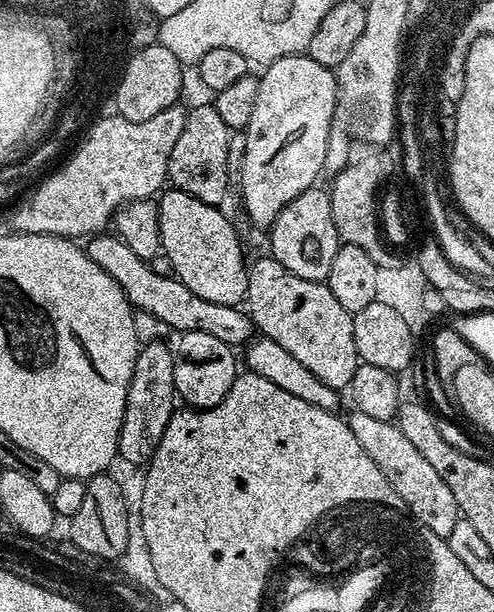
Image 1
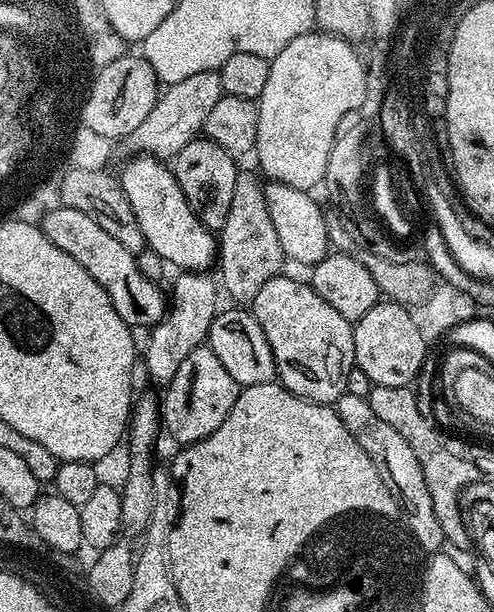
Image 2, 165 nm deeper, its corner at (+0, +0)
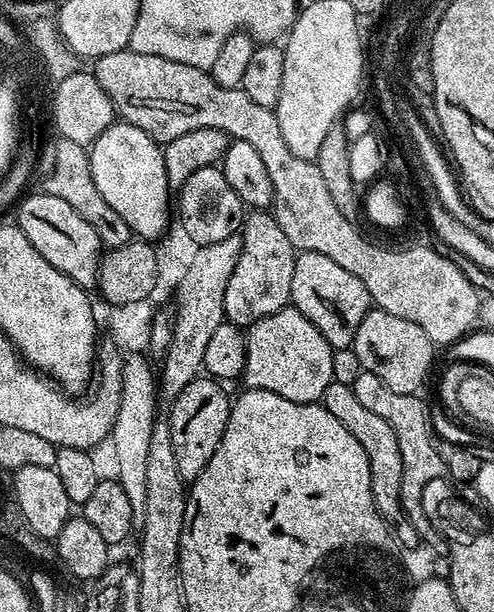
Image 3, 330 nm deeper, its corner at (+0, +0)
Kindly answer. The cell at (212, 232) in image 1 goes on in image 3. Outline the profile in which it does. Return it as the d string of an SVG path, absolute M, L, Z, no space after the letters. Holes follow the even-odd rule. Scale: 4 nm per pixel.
M112 123L90 146L88 165L94 186L141 240L159 241L170 224L170 189L161 145L138 126Z

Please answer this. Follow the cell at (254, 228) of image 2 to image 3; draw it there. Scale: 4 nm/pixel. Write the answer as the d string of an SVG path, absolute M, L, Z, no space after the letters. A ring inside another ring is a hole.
M264 210L251 211L245 217L240 237L239 257L226 284L223 308L224 317L229 323L244 328L287 307L291 299L294 262L298 252L278 226L276 218Z

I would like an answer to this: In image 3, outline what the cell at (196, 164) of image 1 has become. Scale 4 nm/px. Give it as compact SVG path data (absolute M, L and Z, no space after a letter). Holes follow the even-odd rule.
M209 166L194 170L184 184L179 188L177 198L174 200L174 208L180 211L178 223L194 238L199 246L222 242L222 238L230 238L241 231L246 217L246 205L238 194L226 182L226 174L223 167Z

